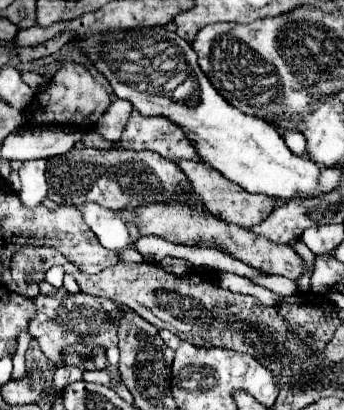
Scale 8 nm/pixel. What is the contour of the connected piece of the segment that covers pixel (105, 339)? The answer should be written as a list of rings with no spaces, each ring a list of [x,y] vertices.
[[[42,281],[40,289],[46,291],[34,297],[36,317],[30,321],[30,335],[38,341],[42,353],[52,365],[60,365],[64,349],[74,343],[84,343],[90,347],[112,347],[118,343],[116,329],[120,319],[120,307],[114,301],[102,297],[90,297],[86,293],[68,293],[66,289],[56,289],[50,283]]]

